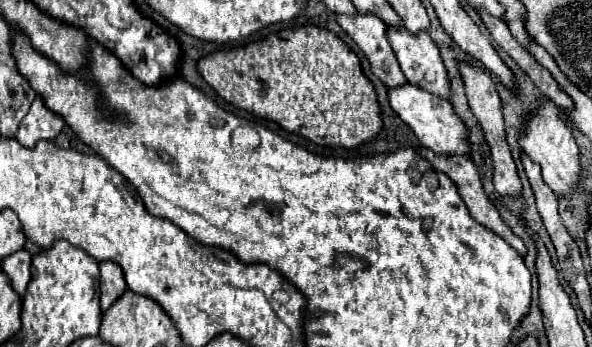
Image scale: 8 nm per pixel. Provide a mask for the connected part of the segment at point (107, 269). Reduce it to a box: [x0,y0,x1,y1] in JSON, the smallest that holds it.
[98,261,126,311]

